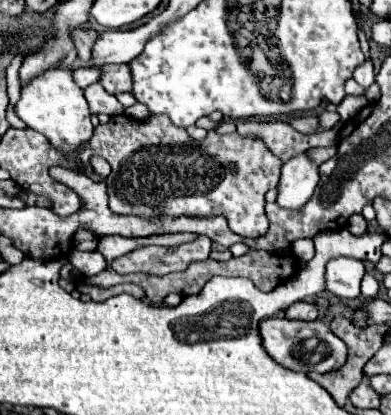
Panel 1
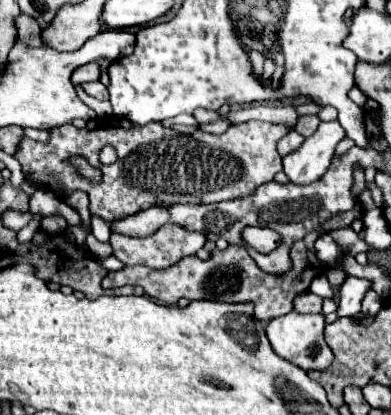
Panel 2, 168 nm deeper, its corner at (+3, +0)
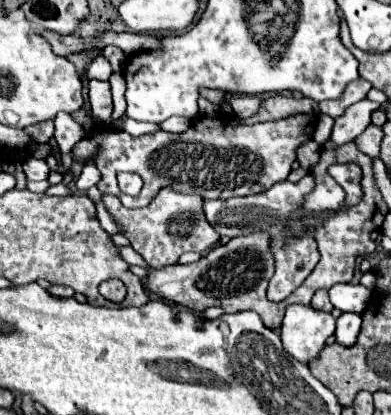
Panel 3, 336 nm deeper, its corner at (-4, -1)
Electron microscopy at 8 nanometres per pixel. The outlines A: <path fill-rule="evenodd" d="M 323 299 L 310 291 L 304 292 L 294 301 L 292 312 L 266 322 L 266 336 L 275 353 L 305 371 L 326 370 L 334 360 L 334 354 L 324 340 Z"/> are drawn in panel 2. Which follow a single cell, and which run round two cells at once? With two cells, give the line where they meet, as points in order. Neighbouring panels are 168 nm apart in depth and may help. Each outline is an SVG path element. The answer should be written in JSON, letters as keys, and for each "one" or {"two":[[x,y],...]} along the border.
{"A":{"two":[[294,310],[305,313],[320,313]]}}

